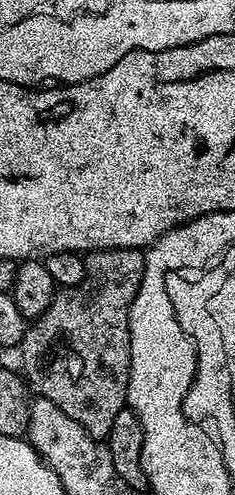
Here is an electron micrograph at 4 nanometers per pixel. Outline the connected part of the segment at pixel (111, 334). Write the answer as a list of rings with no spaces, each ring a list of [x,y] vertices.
[[[96,249],[84,260],[86,274],[79,285],[59,288],[44,312],[29,322],[20,346],[21,372],[37,396],[56,403],[88,435],[105,439],[116,415],[127,408],[130,308],[144,279],[146,255],[140,249]]]

